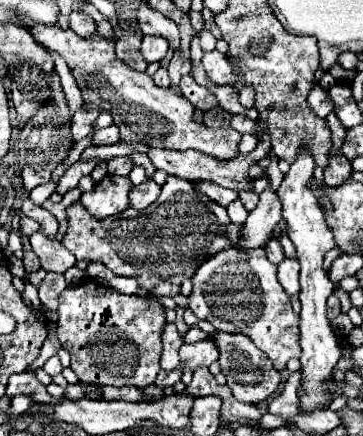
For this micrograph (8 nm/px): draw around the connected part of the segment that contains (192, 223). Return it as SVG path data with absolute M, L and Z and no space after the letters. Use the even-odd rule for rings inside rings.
M167 177L159 199L143 211L129 207L101 221L87 215L79 201L71 203L65 211L67 231L61 243L77 259L101 261L115 275L137 279L139 287L145 291L151 291L155 283L161 281L175 281L175 285L181 285L183 279L191 279L209 257L231 247L223 231L231 223L227 209L211 201L185 179Z

